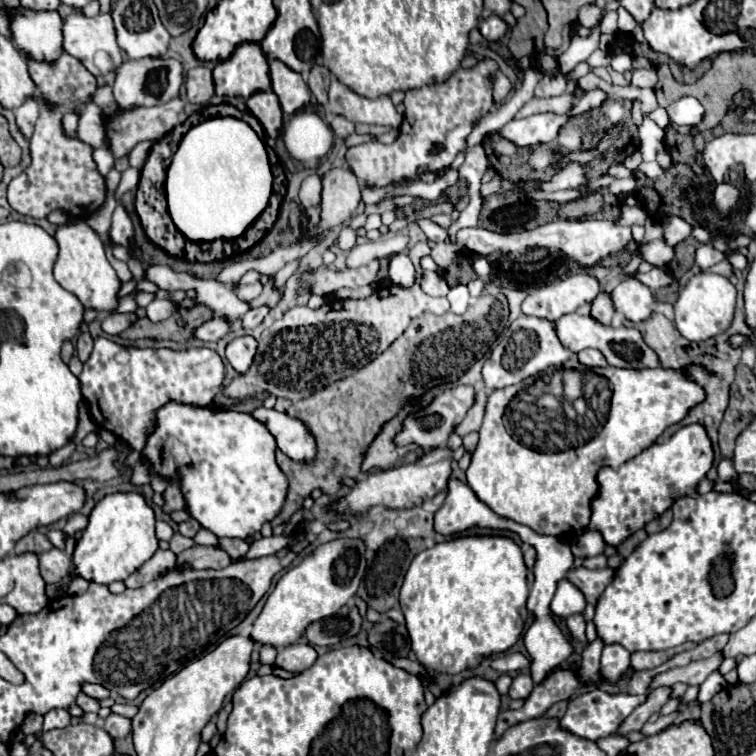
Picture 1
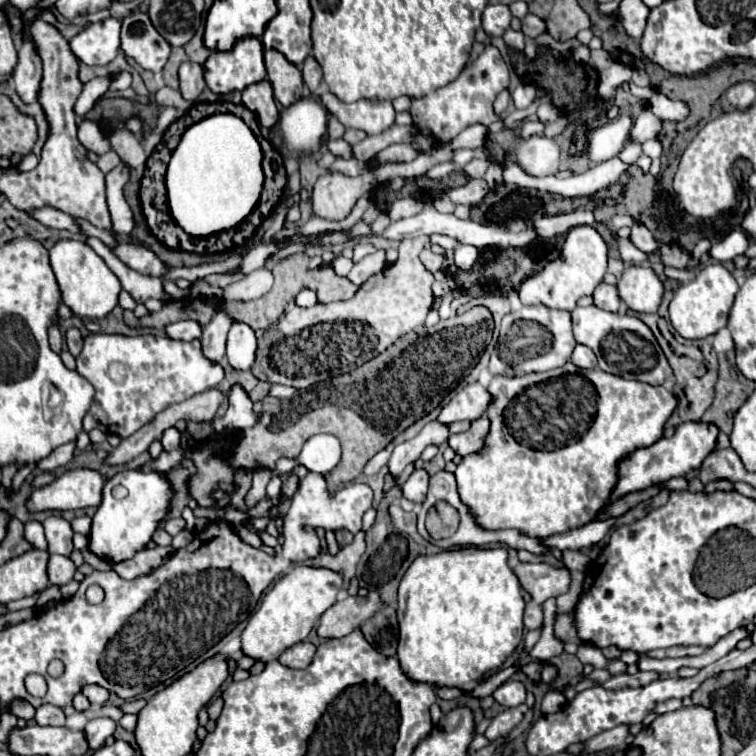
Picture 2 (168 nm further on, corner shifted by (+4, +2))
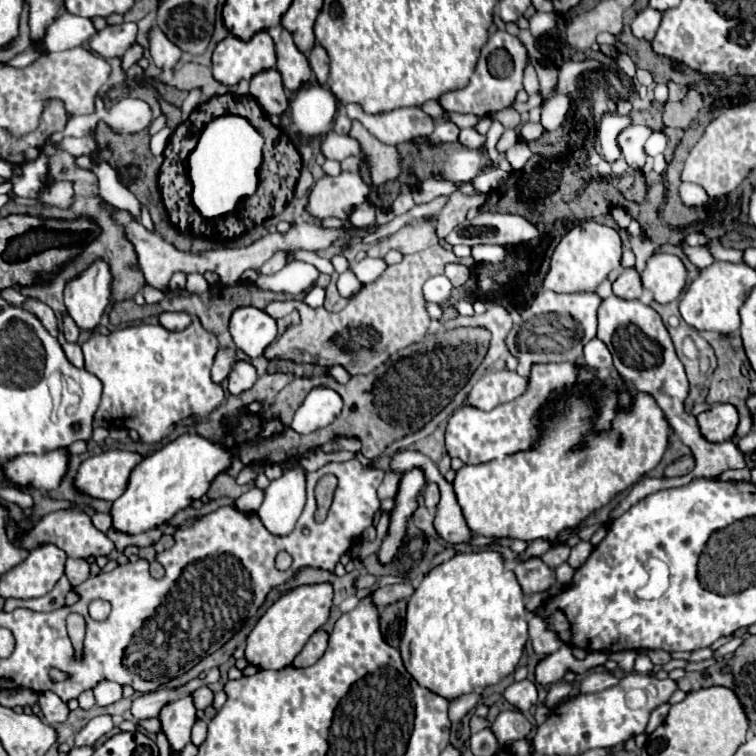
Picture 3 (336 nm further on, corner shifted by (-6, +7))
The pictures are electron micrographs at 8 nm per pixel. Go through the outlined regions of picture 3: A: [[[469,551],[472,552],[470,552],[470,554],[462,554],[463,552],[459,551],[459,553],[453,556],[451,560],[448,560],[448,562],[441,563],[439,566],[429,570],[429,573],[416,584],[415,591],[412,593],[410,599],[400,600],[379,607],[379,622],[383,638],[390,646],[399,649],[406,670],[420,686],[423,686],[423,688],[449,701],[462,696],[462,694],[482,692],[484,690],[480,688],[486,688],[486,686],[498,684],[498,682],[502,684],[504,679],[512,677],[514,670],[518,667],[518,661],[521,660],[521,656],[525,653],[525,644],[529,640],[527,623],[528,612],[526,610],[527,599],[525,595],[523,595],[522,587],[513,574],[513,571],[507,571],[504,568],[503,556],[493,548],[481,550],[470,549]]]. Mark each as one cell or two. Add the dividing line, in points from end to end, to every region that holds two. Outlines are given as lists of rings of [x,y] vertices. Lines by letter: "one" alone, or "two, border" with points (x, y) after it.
A: two, border (407, 599), (404, 628), (399, 648)

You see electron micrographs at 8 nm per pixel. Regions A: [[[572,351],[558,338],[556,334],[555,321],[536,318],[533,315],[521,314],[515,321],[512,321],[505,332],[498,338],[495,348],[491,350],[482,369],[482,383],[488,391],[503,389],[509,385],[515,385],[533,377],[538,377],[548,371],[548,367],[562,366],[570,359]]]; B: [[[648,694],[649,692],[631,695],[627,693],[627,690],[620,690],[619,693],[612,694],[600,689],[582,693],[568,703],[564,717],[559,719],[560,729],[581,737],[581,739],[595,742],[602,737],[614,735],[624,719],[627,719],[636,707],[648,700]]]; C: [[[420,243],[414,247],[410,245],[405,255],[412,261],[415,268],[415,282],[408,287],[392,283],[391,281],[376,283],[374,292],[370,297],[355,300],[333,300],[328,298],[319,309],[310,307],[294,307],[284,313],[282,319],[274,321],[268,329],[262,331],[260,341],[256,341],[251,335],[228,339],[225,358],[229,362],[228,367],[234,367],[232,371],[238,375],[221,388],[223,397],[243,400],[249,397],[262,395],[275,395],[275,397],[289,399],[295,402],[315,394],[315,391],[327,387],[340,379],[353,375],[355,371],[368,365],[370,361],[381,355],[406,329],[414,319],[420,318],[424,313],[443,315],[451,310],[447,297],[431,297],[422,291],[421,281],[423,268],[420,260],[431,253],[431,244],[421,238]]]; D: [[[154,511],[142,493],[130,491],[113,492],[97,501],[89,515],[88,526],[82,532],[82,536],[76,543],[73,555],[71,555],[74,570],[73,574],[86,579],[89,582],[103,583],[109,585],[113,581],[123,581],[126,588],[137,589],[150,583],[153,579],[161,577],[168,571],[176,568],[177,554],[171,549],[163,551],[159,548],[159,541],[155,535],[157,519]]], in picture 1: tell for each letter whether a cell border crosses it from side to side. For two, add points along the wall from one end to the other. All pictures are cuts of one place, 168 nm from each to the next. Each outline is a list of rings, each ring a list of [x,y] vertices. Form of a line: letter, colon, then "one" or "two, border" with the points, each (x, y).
A: one
B: one
C: two, border (257, 342), (256, 352), (248, 370), (238, 374)
D: two, border (159, 548), (140, 566), (123, 582)

